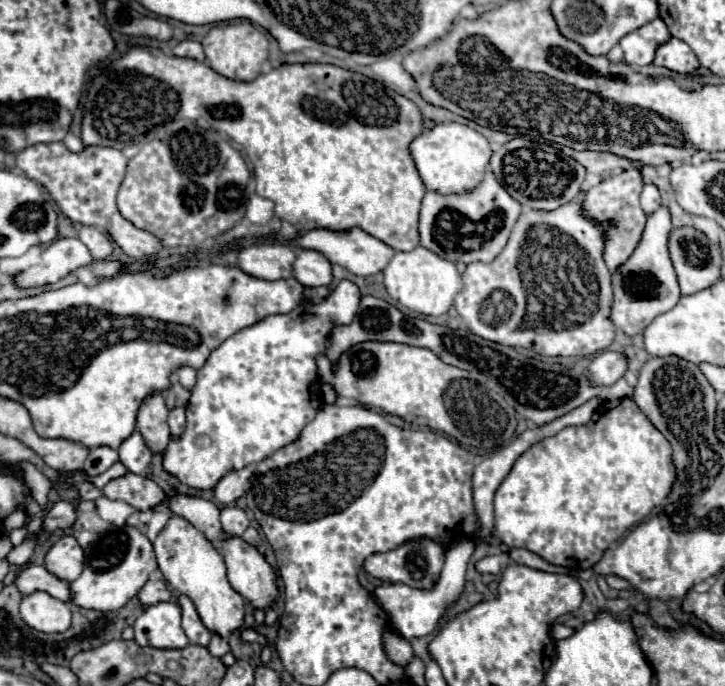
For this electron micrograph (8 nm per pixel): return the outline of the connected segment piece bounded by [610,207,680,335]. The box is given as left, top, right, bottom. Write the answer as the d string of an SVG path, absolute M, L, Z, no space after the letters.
M660 207L654 215L648 217L644 235L642 235L636 251L632 253L632 259L628 259L628 263L624 263L624 267L618 267L612 273L614 305L612 305L610 319L626 335L642 333L648 327L648 323L652 323L652 319L656 315L670 311L680 299L676 273L672 267L670 253L668 253L670 231L672 231L670 213L668 213L668 209Z

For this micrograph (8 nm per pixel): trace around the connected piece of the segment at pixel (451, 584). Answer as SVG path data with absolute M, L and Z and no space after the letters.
M464 539L458 545L450 547L446 553L446 567L442 569L440 581L436 583L434 589L422 591L422 589L412 589L402 583L390 583L390 585L380 585L372 591L374 601L388 613L392 625L402 633L402 637L412 639L412 637L422 637L428 635L436 629L436 623L444 615L444 609L458 599L458 595L464 589L464 575L466 575L466 565L474 553L474 543Z

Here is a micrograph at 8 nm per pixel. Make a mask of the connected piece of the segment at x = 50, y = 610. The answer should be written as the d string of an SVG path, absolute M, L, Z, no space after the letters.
M36 591L36 595L28 595L28 597L22 597L20 601L20 617L22 621L36 629L36 631L42 631L42 633L60 633L60 631L66 631L70 627L70 605L64 603L64 601L58 601L58 599L52 599L52 595L44 595L42 591Z

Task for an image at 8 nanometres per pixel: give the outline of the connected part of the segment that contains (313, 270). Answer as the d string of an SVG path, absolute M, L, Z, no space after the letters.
M300 251L294 263L294 277L304 287L322 287L334 281L332 263L318 251Z

